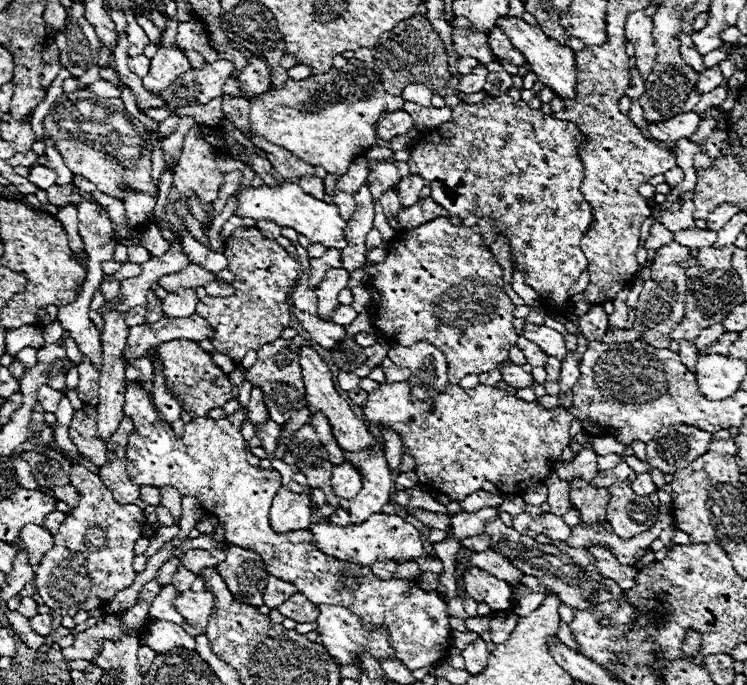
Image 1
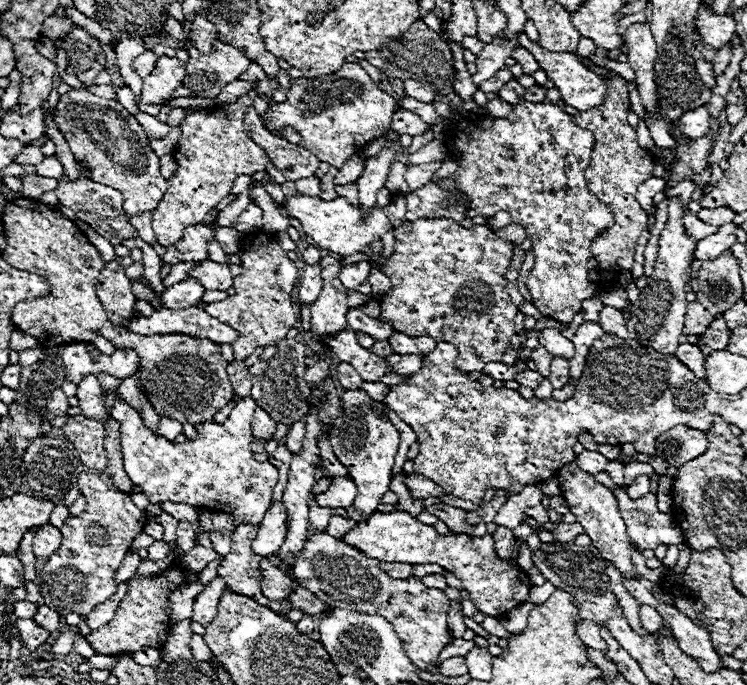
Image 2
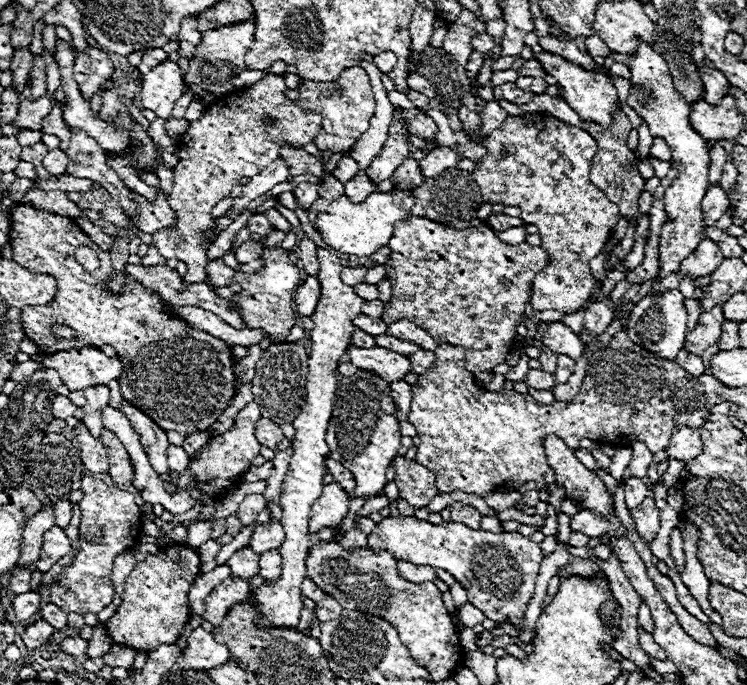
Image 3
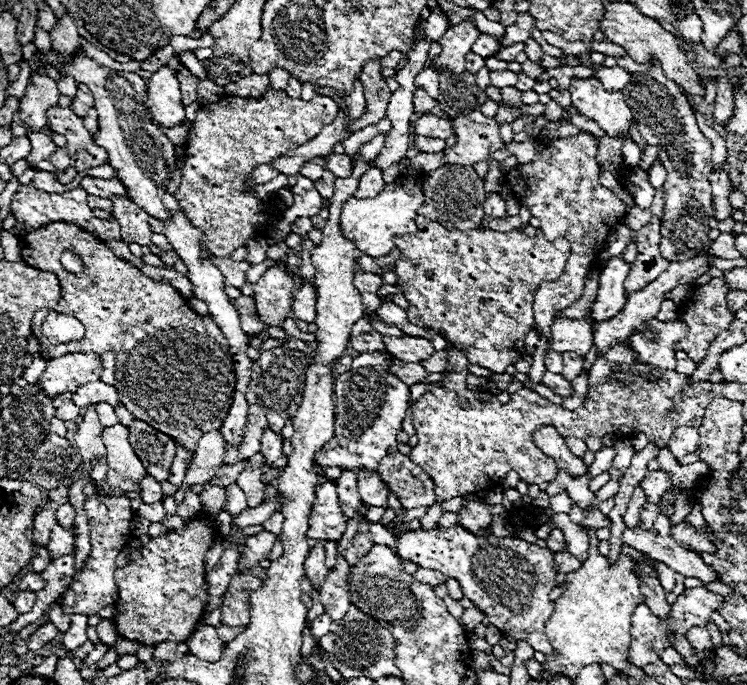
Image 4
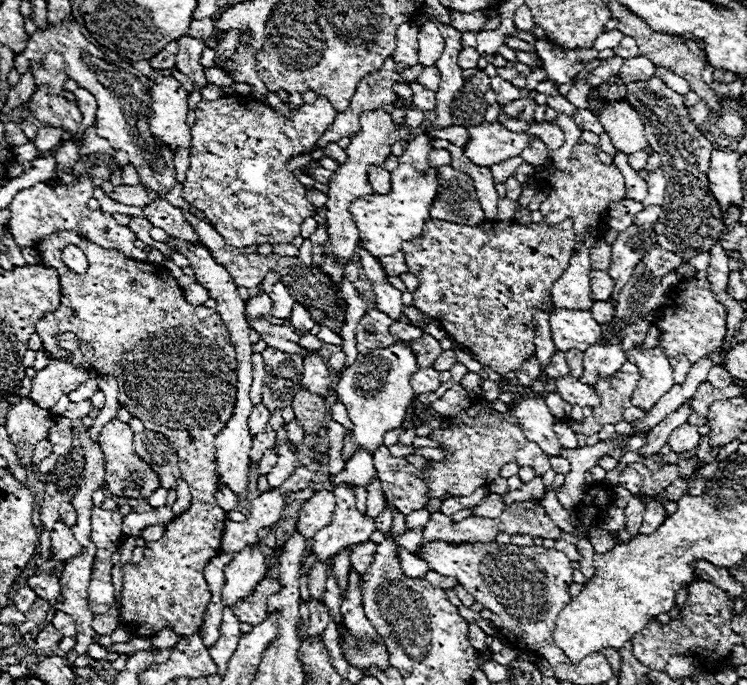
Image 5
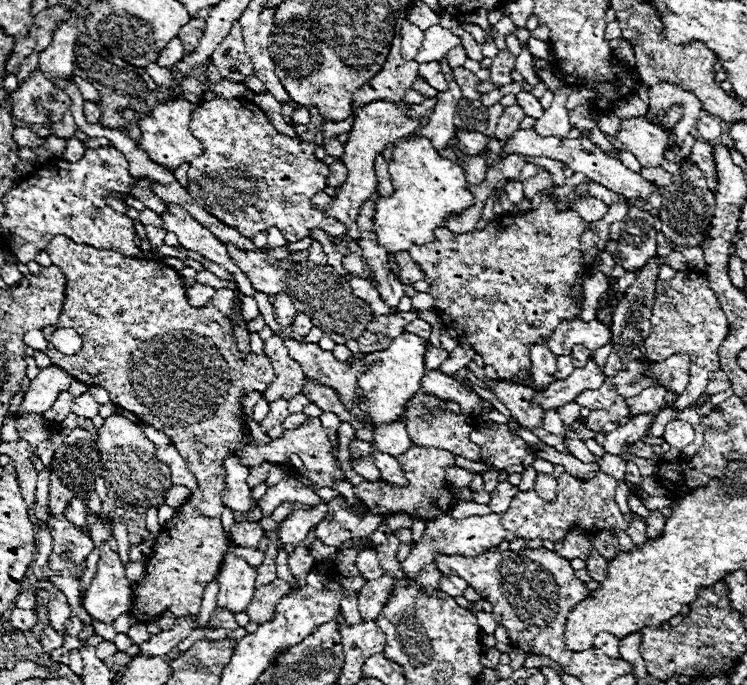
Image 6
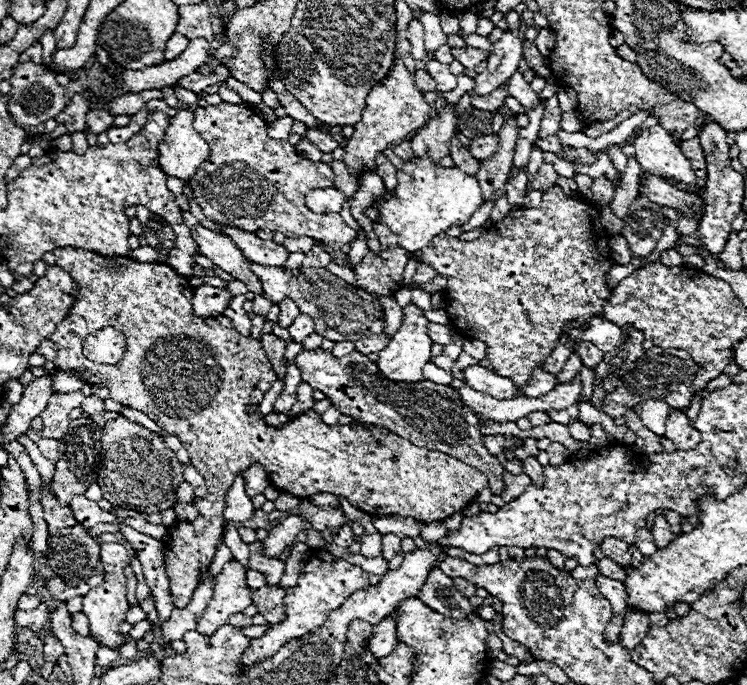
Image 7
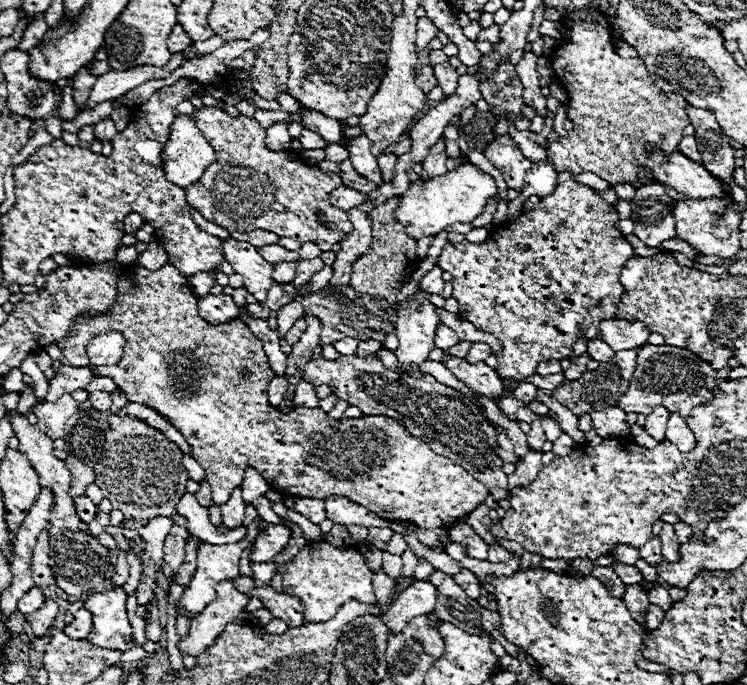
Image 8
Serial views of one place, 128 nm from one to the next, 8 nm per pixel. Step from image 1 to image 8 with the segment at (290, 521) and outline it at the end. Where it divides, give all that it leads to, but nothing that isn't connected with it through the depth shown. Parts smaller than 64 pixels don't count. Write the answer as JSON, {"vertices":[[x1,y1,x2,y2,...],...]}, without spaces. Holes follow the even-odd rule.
{"vertices":[[220,582,220,586,216,586,216,598,190,622,188,634,178,638,180,654,196,656,212,646,212,642,224,632,224,626,232,624,246,604,248,596,238,592,234,582]]}

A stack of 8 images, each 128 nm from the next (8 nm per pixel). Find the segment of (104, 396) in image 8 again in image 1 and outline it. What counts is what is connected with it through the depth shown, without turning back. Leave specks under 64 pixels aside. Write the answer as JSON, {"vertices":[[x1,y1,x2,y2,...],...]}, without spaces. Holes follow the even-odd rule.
{"vertices":[[44,386,44,388,40,390,40,394,38,394,38,402,40,402,40,406,44,408,44,412,52,412,52,414,54,414,62,396,64,396,64,392,52,390,52,388]]}

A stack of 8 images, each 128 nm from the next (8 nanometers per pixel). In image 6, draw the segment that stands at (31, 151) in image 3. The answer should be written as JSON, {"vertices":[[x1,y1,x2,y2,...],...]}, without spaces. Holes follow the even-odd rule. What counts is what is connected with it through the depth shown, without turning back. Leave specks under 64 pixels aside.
{"vertices":[[72,110,68,114,64,114,64,118,58,124,52,126,52,134,60,136,60,138,72,138,76,134,76,130,78,130,78,126,72,118]]}

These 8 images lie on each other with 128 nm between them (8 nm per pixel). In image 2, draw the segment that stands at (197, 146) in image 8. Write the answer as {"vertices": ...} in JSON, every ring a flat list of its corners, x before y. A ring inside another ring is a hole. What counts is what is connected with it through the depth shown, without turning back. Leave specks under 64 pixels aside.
{"vertices":[[160,56,156,60,156,70,152,70,152,74,148,78,144,78,142,94,140,94,142,104,160,106,162,102,170,100,174,90,178,86,182,86,184,76,186,76,184,64,178,58]]}

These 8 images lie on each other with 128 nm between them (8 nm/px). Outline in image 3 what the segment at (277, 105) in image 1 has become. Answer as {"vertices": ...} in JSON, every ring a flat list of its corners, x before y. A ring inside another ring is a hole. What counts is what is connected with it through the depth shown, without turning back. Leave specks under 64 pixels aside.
{"vertices":[[354,66,344,70,336,82,304,82,304,108,324,116,324,126,314,138,314,144,320,150,346,154,354,142,370,128,370,118,374,116,376,106,368,74,360,66]]}

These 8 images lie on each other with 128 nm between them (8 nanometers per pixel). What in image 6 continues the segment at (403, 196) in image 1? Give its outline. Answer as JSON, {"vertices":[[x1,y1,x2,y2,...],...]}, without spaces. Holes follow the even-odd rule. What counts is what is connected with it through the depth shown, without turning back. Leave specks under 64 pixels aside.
{"vertices":[[518,130,506,144,506,154,526,154,526,156,546,156,546,158,552,158,552,160,560,160,564,162,566,166,570,166,574,172,582,172,584,176,588,176,590,180,602,184,604,188,620,194,620,196,626,196,626,198,642,198,642,200,648,200,652,190,654,190,654,184,644,180,640,174,636,172,630,172,618,158,610,158,608,154,604,154,596,144,592,144,590,140,586,138,574,138,574,140,568,140,568,138,560,138,560,136,540,136,536,134,534,130]]}

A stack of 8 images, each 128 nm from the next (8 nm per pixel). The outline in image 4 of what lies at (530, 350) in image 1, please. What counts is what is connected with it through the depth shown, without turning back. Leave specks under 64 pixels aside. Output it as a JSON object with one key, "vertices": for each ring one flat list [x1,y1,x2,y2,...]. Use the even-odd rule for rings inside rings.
{"vertices":[[548,350,544,356,544,366,546,370,552,370,554,374,560,374,562,370,562,354,556,354,554,350]]}

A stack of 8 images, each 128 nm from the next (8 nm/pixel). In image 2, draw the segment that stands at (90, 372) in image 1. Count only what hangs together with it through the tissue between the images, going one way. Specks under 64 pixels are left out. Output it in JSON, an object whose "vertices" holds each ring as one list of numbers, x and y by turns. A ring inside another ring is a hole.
{"vertices":[[86,376,78,384,76,398,80,400,80,408,86,418,100,418,100,422,108,420,108,412,106,412,104,400,102,400,102,394,104,392,102,392,102,386,96,376]]}

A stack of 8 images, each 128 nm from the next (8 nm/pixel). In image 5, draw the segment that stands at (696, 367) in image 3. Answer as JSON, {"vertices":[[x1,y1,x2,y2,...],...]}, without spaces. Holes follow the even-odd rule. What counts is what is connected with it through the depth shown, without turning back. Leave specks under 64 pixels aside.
{"vertices":[[684,354,672,358,670,364,672,364,672,372,674,372,674,382,676,382,676,384,682,384,682,382,686,380,686,376,688,376,692,364,688,362,688,358,686,358]]}

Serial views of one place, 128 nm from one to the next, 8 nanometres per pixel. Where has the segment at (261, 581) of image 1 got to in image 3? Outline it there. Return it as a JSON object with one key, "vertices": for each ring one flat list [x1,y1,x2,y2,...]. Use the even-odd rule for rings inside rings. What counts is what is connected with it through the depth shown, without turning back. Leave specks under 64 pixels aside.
{"vertices":[[248,494,246,500,240,504,236,516,242,520,244,526,248,526,256,520,256,516,260,514,260,510,264,510,265,506,266,501,262,494],[246,546,228,560,228,566,232,568,232,576,252,578,258,572,258,554,254,554,250,546]]}

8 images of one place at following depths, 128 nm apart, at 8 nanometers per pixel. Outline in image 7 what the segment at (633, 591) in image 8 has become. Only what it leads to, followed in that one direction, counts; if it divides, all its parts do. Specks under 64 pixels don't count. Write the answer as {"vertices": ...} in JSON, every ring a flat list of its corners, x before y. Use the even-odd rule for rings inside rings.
{"vertices":[[626,610,624,626,622,626,622,634,620,634,622,636,622,644,626,648,632,650,636,644,640,644,648,630,650,630,648,614,644,614,642,610]]}

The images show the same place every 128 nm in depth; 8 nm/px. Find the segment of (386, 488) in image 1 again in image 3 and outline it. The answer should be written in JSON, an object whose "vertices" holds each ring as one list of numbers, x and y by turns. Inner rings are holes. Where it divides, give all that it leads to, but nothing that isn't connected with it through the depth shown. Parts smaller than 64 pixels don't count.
{"vertices":[[356,370,354,376,344,376,338,382,336,390,336,406,332,412,332,422,328,426,326,442,330,446,330,458,344,464,348,470,352,470,356,478,356,496,374,496,378,490,386,484,386,468,390,460,398,454,400,448,400,420,396,416,398,408,394,398,390,396,390,382,382,380,378,374]]}

